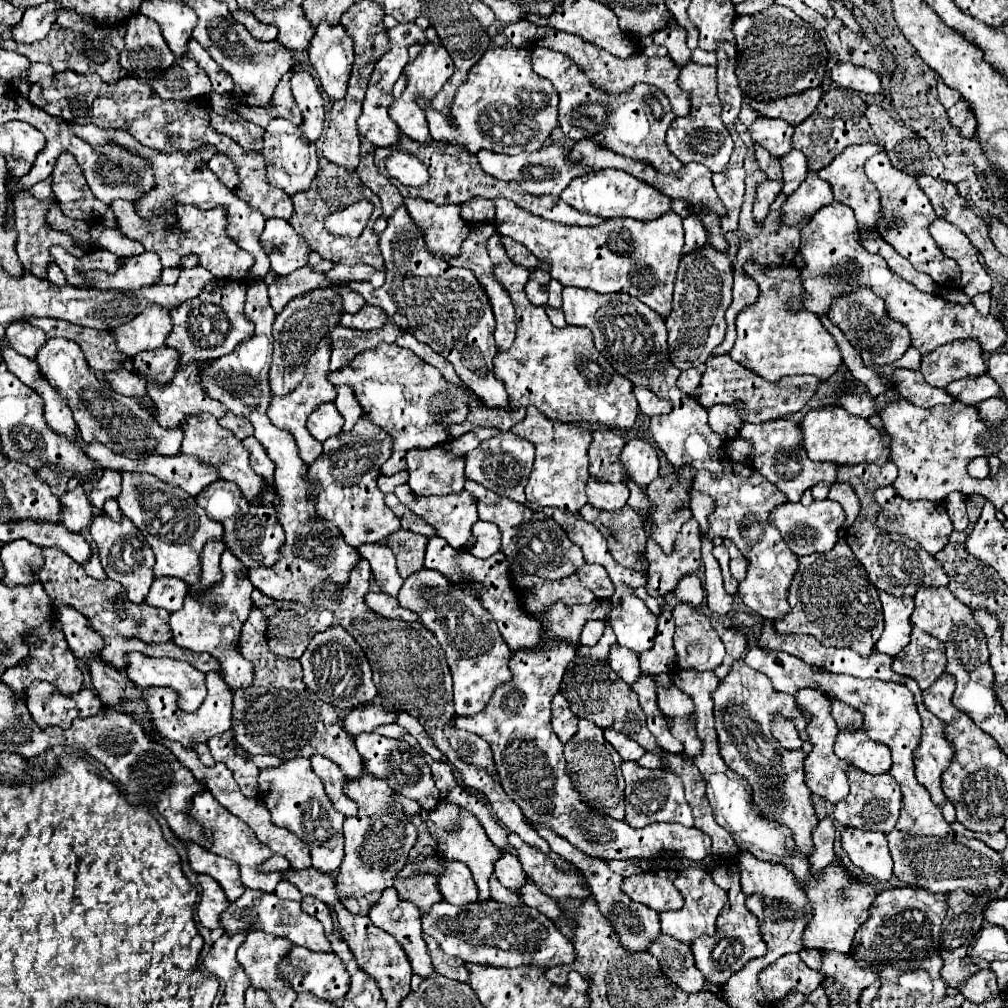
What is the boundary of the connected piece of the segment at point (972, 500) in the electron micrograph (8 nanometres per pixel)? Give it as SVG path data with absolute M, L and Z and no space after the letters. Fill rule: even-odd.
M971 495L971 497L967 497L967 515L969 515L967 533L973 529L977 517L981 515L981 505L983 505L983 497L981 497L981 495Z

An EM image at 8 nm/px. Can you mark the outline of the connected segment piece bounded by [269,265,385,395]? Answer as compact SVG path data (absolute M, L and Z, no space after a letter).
M335 265L325 273L325 277L331 281L329 287L317 287L311 293L293 297L283 307L283 311L275 317L275 323L273 323L275 347L273 347L273 361L269 371L269 383L275 395L285 395L301 383L301 377L305 373L305 361L309 359L313 349L317 349L317 343L325 337L325 333L341 321L343 287L349 287L351 281L367 281L373 287L381 287L385 283L385 271L369 269L369 265Z

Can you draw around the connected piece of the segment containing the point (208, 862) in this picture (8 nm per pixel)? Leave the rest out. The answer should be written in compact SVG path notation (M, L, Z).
M187 841L185 847L187 847L189 865L195 873L205 873L205 875L213 877L225 889L225 895L231 901L241 895L241 889L245 889L245 885L241 883L239 869L237 869L237 865L233 865L233 861L223 859L215 853L209 853L193 841Z

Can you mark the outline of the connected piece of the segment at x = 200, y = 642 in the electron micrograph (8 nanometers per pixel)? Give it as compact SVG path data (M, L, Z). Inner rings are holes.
M225 549L221 555L221 573L223 579L209 587L205 593L199 595L187 595L183 609L171 615L169 627L173 633L173 641L185 649L191 651L205 651L213 655L221 665L221 677L227 683L231 691L247 689L253 685L253 663L247 661L239 651L239 637L241 637L241 625L245 623L253 603L251 603L251 591L253 585L249 577L245 577L249 569L237 561L237 557L231 553L231 549Z

